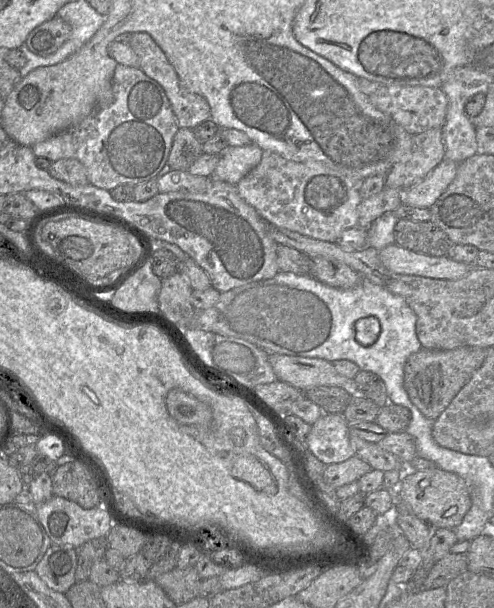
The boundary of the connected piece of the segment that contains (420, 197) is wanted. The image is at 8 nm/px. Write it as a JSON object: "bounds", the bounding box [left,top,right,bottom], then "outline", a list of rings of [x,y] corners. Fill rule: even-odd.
{"bounds":[402,159,459,208],"outline":[[[443,159],[428,175],[403,192],[402,203],[428,208],[446,190],[458,171],[459,163]]]}

